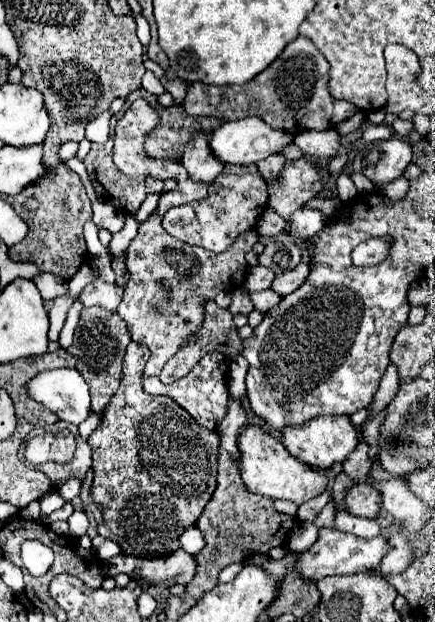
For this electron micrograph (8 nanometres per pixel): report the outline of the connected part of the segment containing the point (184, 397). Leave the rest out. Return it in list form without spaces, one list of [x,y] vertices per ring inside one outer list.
[[[213,351],[213,353],[207,353],[195,367],[189,375],[185,375],[183,379],[179,381],[173,381],[171,385],[163,385],[159,381],[159,377],[151,377],[151,387],[143,387],[145,393],[149,395],[163,395],[163,397],[171,397],[179,407],[187,409],[191,413],[191,417],[205,429],[211,429],[215,431],[219,425],[221,425],[221,419],[225,417],[227,413],[227,359],[223,353],[219,351]]]

